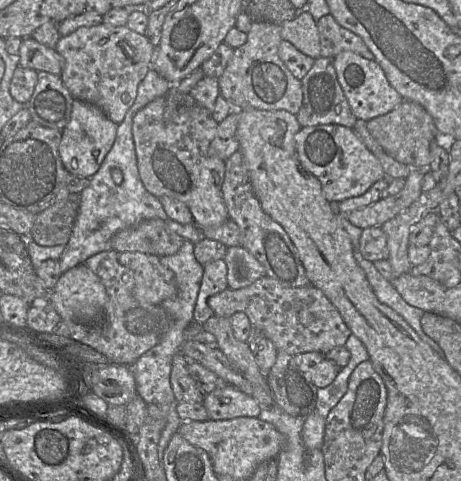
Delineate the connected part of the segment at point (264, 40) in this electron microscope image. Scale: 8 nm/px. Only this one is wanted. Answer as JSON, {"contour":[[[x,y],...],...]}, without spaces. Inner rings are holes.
{"contour":[[[252,22],[245,44],[234,49],[223,74],[217,79],[220,95],[237,110],[286,110],[295,116],[302,101],[301,80],[293,76],[278,54],[281,25]]]}

